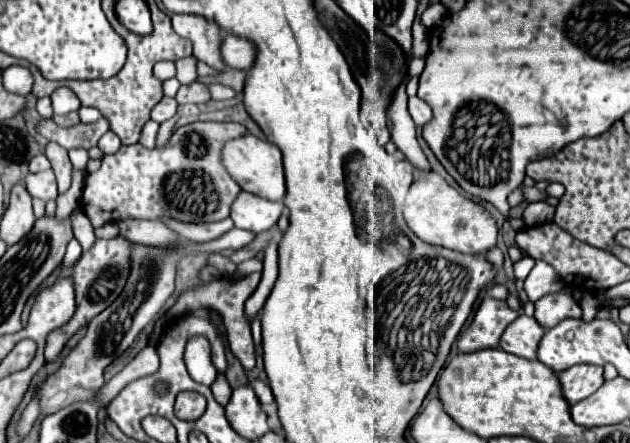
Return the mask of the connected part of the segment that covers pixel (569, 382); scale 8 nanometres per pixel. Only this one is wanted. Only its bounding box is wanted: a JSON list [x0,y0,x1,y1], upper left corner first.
[557,364,605,406]

